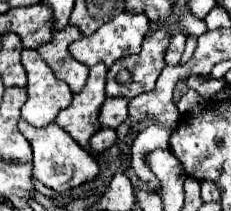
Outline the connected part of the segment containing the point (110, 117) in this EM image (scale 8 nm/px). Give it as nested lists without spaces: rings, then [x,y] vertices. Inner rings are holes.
[[[116,96],[116,98],[106,98],[102,112],[100,112],[100,124],[102,128],[118,128],[124,120],[128,118],[128,98]]]

